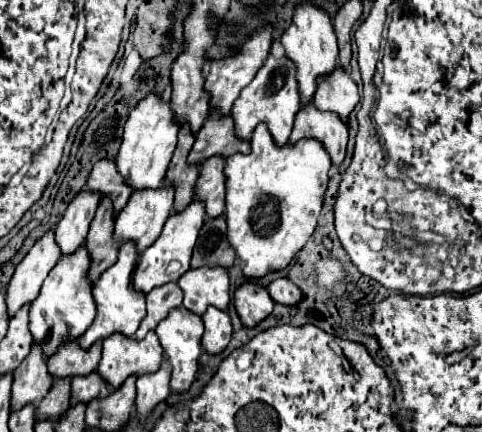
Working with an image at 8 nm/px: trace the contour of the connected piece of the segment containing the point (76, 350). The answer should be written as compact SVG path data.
M102 343L98 345L92 345L88 351L80 349L80 345L66 345L66 349L62 349L62 353L58 353L58 357L50 357L48 361L48 373L52 375L52 379L66 379L66 377L78 377L78 375L88 375L92 371L96 371L98 367L98 361L100 361L100 347Z

